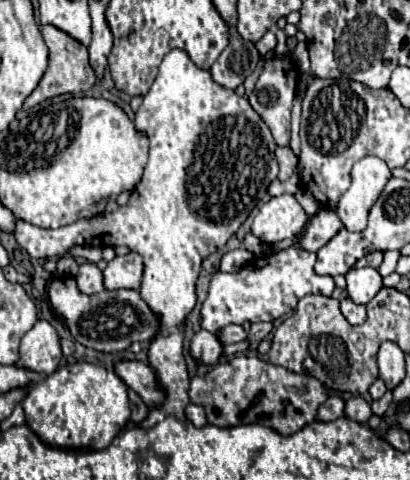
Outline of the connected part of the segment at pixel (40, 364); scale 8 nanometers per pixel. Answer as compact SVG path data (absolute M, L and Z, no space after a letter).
M38 320L22 338L20 366L34 372L52 374L58 368L60 358L62 346L56 328L46 320Z

